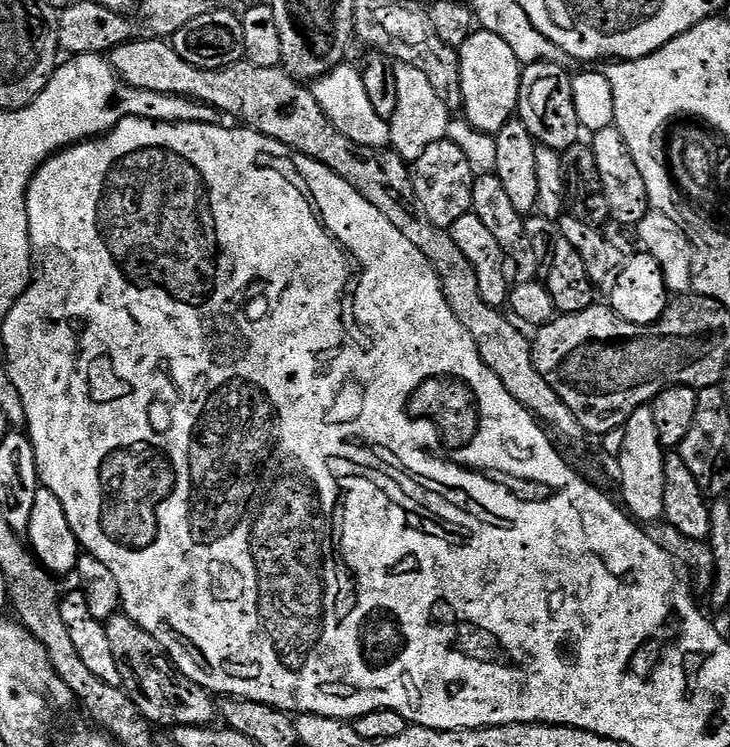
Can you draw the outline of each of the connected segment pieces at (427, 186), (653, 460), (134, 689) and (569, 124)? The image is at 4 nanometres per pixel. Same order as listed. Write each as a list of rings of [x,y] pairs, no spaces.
[[[447,138],[434,142],[434,146],[426,146],[422,158],[411,161],[410,171],[414,194],[418,194],[418,202],[422,202],[422,210],[426,210],[426,218],[430,218],[434,226],[451,229],[458,218],[472,211],[476,176],[472,173],[469,159],[462,154],[462,147]]]
[[[645,406],[634,410],[634,414],[630,414],[623,429],[626,438],[622,442],[622,450],[618,457],[621,496],[619,499],[630,516],[651,526],[664,520],[664,503],[666,502],[664,457],[666,449],[658,442],[658,429],[654,423],[651,407]]]
[[[123,614],[111,616],[104,629],[106,638],[110,638],[114,662],[118,662],[118,674],[122,674],[123,689],[152,726],[171,730],[178,726],[207,728],[217,723],[217,697],[183,676],[165,656],[160,643],[146,634],[146,630],[142,630],[129,616]]]
[[[545,60],[523,65],[518,105],[518,119],[526,126],[526,130],[530,130],[537,145],[561,154],[577,144],[582,136],[578,114],[574,114],[572,76],[566,69],[564,64],[551,64]]]

